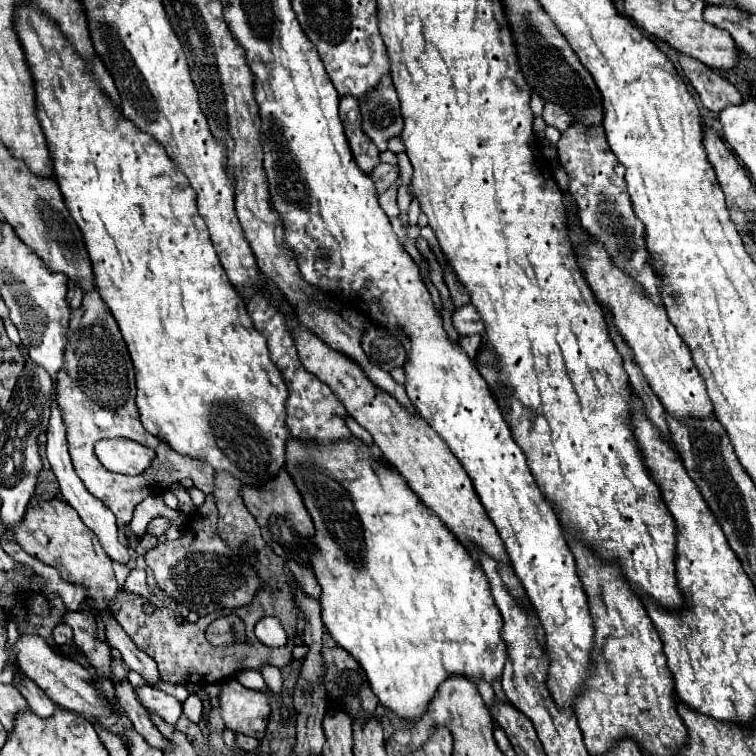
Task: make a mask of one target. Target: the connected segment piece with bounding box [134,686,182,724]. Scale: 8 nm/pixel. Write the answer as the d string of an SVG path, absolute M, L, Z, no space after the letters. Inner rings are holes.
M138 686L138 688L134 688L134 692L136 692L136 698L140 700L140 704L150 714L160 716L168 724L178 722L178 718L182 714L182 704L174 696L168 696L166 692L152 688L152 686Z

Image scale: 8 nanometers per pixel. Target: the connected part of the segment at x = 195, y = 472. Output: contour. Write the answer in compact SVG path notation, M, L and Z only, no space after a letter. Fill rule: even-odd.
M96 290L86 292L82 308L72 312L66 338L68 338L66 362L64 370L58 374L56 398L64 414L74 470L88 488L88 492L98 500L102 500L118 516L120 524L130 522L132 510L138 504L138 500L144 500L154 492L162 494L168 490L170 484L180 482L184 478L190 478L194 486L204 494L212 494L214 468L210 464L174 452L166 442L162 442L156 436L150 436L142 428L138 418L138 408L134 404L136 384L134 384L134 366L130 354L110 308L104 304L104 300ZM118 436L136 440L156 452L156 460L152 460L150 468L140 476L114 474L106 470L96 458L94 444L98 440L118 438Z

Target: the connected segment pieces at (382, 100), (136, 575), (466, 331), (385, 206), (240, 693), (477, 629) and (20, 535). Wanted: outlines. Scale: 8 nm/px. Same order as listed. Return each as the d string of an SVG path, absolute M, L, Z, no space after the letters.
M390 76L380 80L380 86L368 94L368 100L360 102L362 130L378 146L380 152L388 150L388 140L402 134L402 114L396 90Z
M142 569L131 570L122 588L124 591L136 591L137 594L146 597L155 607L163 607L163 603L151 593L146 583L146 572Z
M470 304L454 310L452 324L454 324L454 328L456 328L456 332L458 332L460 336L484 334L484 324L482 324L482 320L480 320L478 312L476 312Z
M392 184L384 194L380 194L380 206L388 216L400 214L400 208L396 204L396 192L398 192L398 184Z
M232 678L222 684L220 708L226 728L234 734L254 736L258 740L264 736L270 704L262 692L248 690L236 678Z
M290 438L288 444L288 458L286 458L286 470L290 472L292 480L296 482L304 504L314 520L316 526L316 554L312 556L312 568L314 574L322 586L322 596L320 596L320 604L322 604L322 622L328 628L330 636L338 642L338 646L342 646L366 672L368 682L372 692L378 696L380 704L386 706L388 710L392 710L396 716L404 718L408 724L416 724L424 712L428 710L428 704L432 702L432 696L438 692L438 686L452 678L452 676L464 676L470 682L478 684L480 680L492 684L496 680L502 678L502 670L504 664L508 660L508 650L502 638L502 616L494 604L494 598L490 594L490 584L480 568L480 564L476 564L476 560L470 556L470 552L448 532L448 528L440 522L440 518L424 508L418 500L418 496L408 488L408 484L404 482L404 478L396 472L378 468L374 464L374 460L378 458L374 454L374 450L370 450L368 446L364 446L358 438L352 440L340 440L338 444L332 446L308 446L308 444L300 444L298 440Z
M58 498L50 502L30 500L22 524L16 526L16 540L20 548L26 550L30 556L38 558L40 562L52 568L58 568L64 580L84 586L88 592L86 600L92 600L98 612L112 614L110 602L116 600L116 596L120 594L120 586L112 570L112 560L108 560L108 554L104 552L104 548L100 548L96 534L84 526L84 522L80 520L80 516L76 516L76 510L72 506L60 502Z

